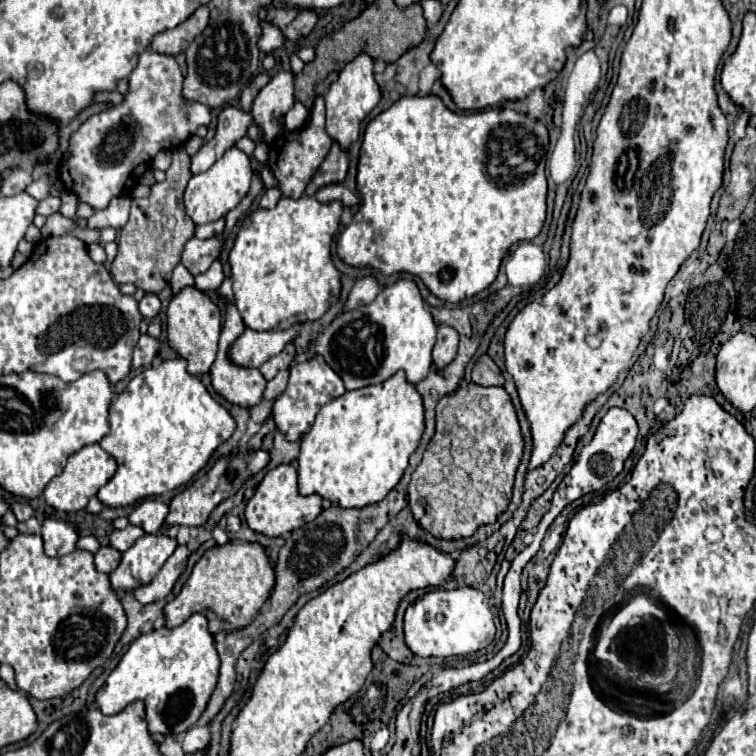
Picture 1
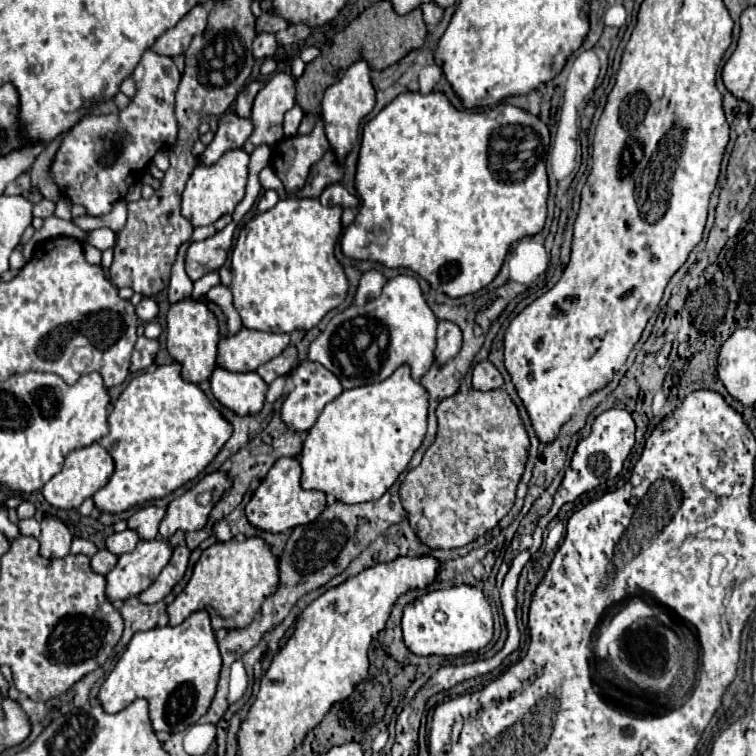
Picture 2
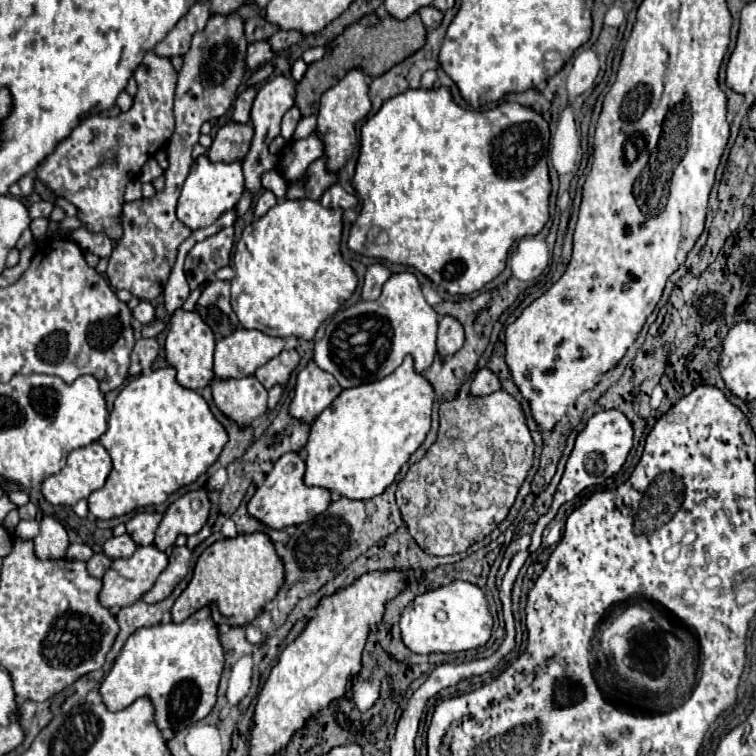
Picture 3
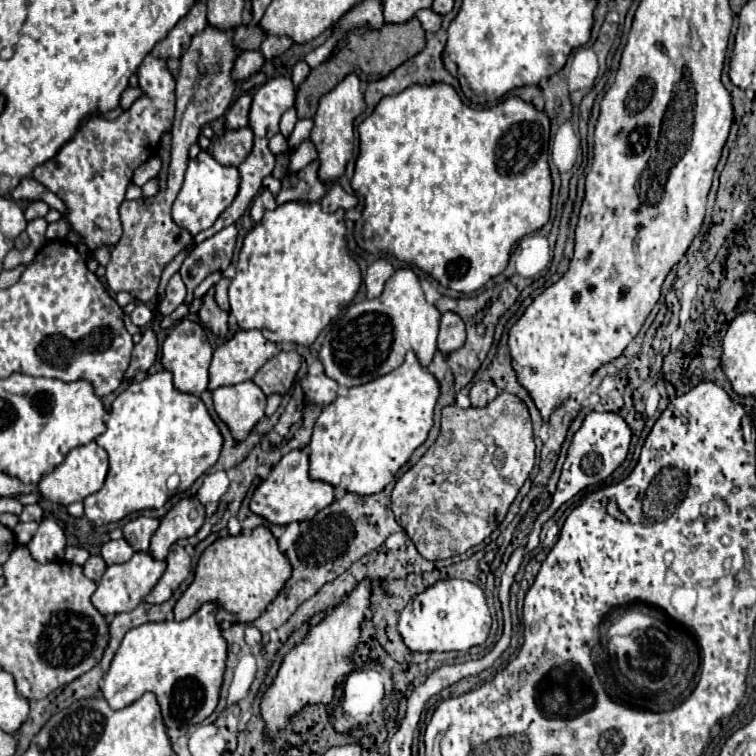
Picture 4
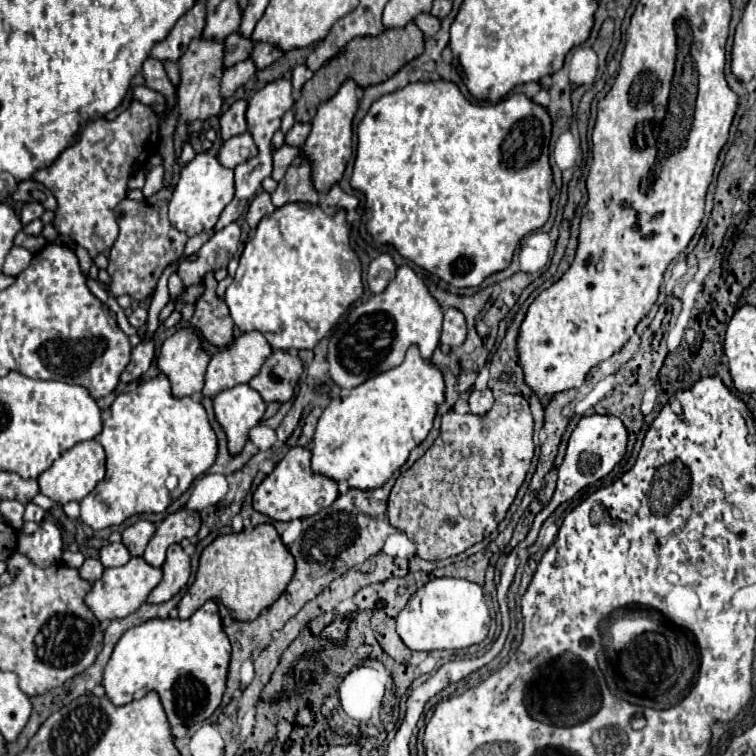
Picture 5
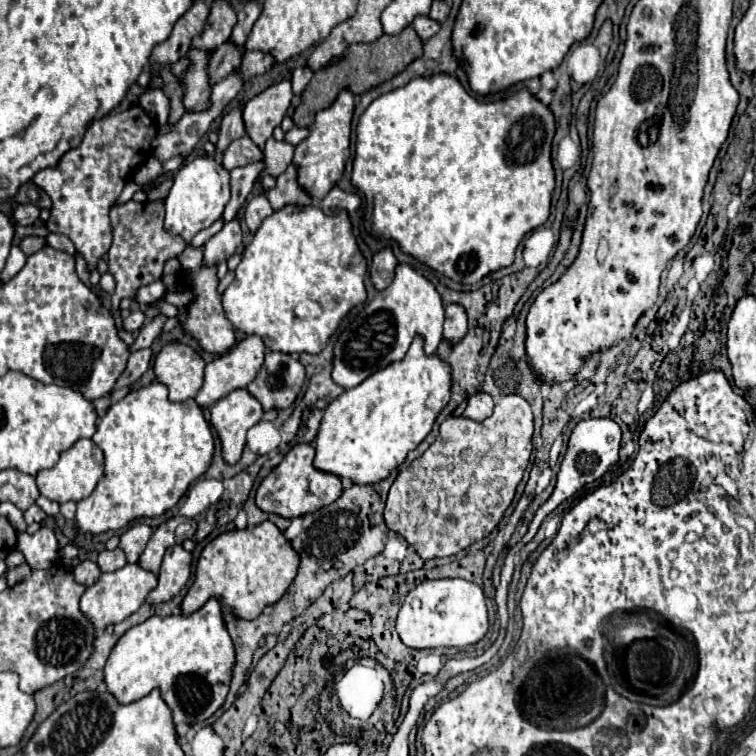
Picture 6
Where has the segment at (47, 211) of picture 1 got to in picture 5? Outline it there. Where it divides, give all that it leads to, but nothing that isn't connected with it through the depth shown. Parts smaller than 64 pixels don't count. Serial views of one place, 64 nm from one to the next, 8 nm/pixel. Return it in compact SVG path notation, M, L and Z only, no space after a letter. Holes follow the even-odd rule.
M28 202L28 204L24 204L24 208L20 210L20 222L26 226L26 224L30 224L32 220L40 218L42 214L44 214L44 208L42 208L40 202Z

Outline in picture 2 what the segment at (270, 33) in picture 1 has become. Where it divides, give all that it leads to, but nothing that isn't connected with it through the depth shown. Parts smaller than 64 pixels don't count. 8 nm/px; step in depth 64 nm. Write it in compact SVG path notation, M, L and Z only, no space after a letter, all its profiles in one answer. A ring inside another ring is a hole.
M258 34L256 40L252 42L252 54L256 56L256 60L272 58L276 48L278 48L278 44L276 44L274 34Z

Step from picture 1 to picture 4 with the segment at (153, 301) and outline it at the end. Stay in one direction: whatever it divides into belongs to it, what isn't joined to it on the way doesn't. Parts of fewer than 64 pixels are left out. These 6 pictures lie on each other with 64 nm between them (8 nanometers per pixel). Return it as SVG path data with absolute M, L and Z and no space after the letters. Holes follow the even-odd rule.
M138 302L136 308L134 308L134 312L130 314L130 318L132 318L132 324L144 328L144 326L148 326L152 322L152 310L146 304Z

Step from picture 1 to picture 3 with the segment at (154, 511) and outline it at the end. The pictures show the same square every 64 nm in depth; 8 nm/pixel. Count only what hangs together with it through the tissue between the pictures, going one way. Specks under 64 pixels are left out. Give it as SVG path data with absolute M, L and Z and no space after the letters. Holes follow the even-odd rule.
M138 512L126 522L126 534L132 536L132 540L138 546L148 546L154 542L154 532L162 520L162 514L158 512Z

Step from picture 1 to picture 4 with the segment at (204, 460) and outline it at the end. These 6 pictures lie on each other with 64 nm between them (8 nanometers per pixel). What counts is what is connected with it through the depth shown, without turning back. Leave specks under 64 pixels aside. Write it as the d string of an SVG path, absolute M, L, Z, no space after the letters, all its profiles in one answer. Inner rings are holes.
M168 370L156 372L152 376L146 376L142 382L130 384L122 394L116 396L110 408L110 418L106 422L106 432L96 438L96 442L108 452L110 468L104 486L90 494L84 500L84 516L94 526L104 526L122 520L128 514L140 512L140 510L158 510L162 508L168 498L172 496L166 488L166 478L170 474L180 476L178 492L188 490L210 466L216 464L220 450L222 450L222 436L216 424L212 422L204 402L198 396L184 394L174 388L172 374Z

